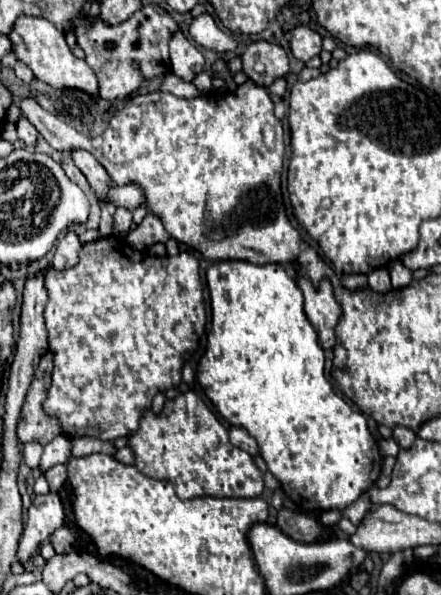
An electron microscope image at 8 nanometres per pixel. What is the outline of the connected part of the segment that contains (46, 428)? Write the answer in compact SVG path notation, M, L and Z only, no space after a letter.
M42 357L38 369L34 371L34 381L30 383L30 389L26 393L26 401L22 405L22 415L16 429L18 439L22 443L38 441L46 445L48 441L62 433L58 421L42 409L42 401L46 399L50 381L52 381L52 357Z

